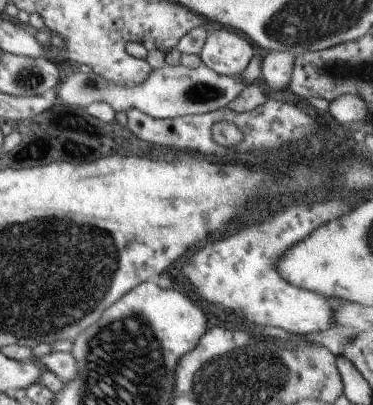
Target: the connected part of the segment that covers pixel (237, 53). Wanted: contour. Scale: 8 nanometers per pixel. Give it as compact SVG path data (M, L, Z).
M219 26L211 28L201 49L200 61L218 74L242 73L253 55L247 38Z

